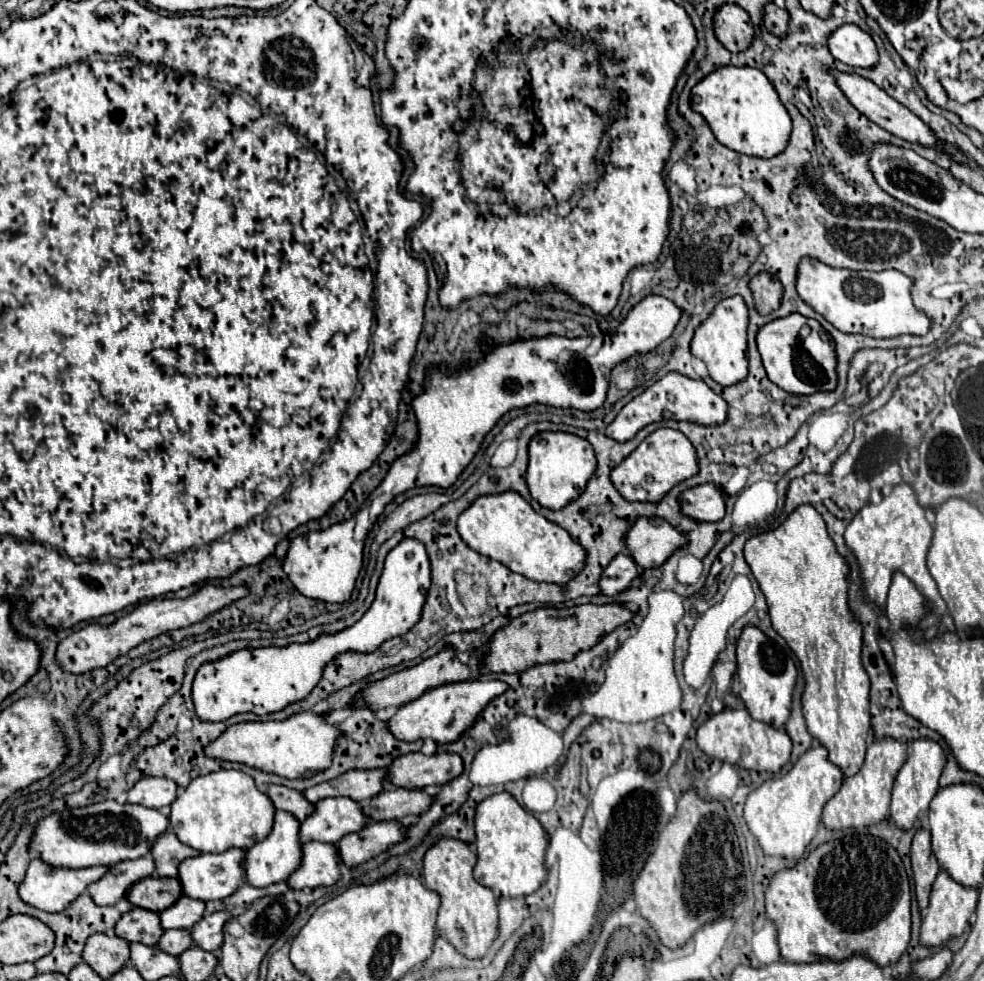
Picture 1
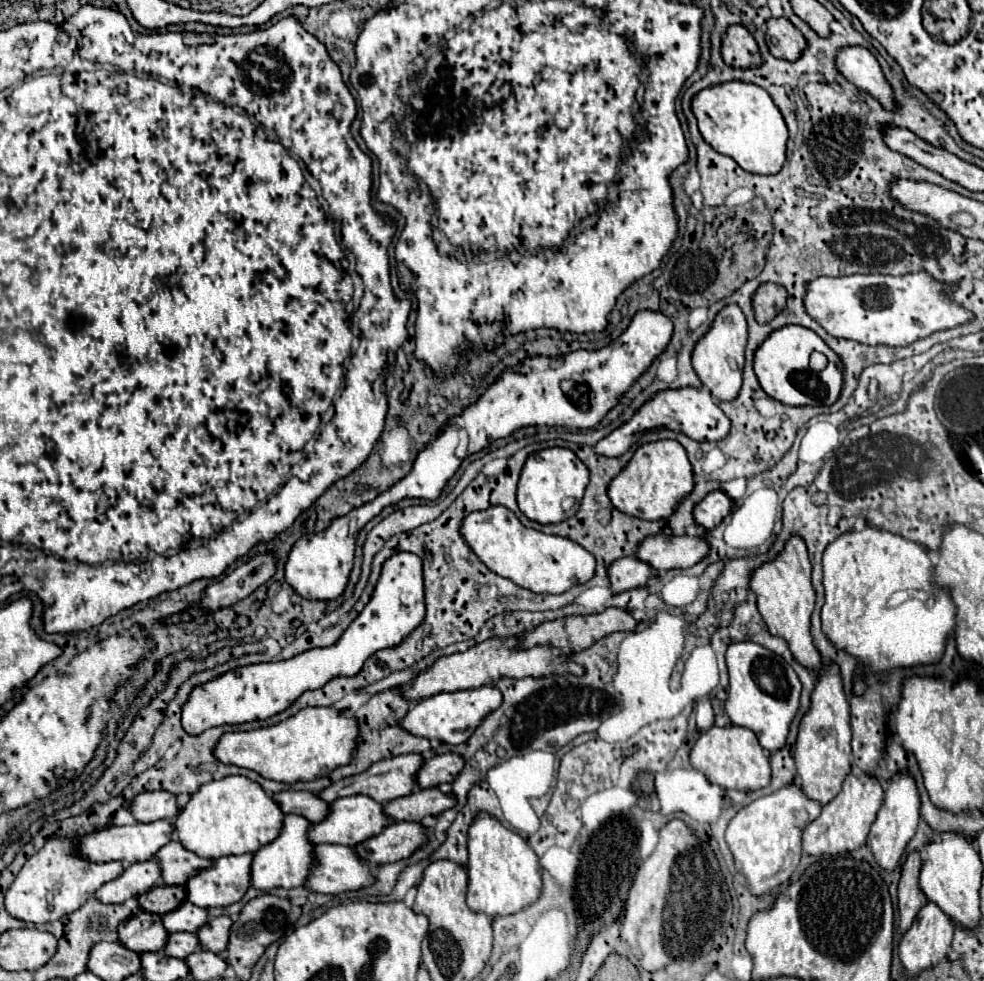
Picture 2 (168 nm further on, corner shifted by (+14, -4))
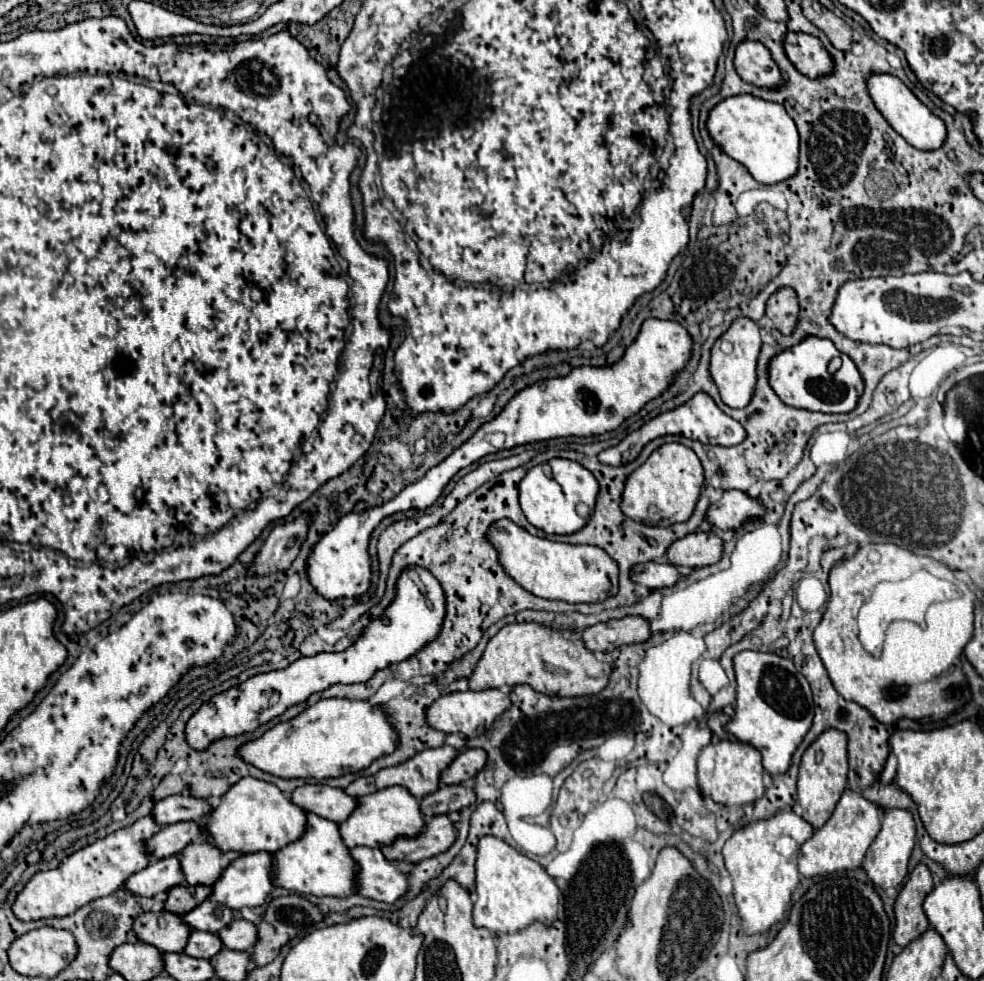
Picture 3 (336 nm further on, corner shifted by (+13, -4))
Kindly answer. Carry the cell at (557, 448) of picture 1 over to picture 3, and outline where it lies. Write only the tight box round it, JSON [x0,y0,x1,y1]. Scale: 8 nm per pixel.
[520,458,598,534]

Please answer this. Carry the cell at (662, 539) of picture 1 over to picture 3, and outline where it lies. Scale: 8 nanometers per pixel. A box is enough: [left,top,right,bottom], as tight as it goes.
[668,532,724,566]

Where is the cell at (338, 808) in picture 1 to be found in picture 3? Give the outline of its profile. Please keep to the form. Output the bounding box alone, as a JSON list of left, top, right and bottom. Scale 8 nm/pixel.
[340,786,426,848]

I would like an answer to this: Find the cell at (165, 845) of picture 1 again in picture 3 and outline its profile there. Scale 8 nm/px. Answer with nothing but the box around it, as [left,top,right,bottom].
[182,838,240,886]

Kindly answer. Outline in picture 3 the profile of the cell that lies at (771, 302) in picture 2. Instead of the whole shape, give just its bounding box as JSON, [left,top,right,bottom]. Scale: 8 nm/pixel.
[766,288,800,336]

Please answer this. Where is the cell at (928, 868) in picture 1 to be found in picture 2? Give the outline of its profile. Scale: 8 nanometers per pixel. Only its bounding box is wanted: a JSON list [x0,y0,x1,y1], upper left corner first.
[899,852,927,932]

